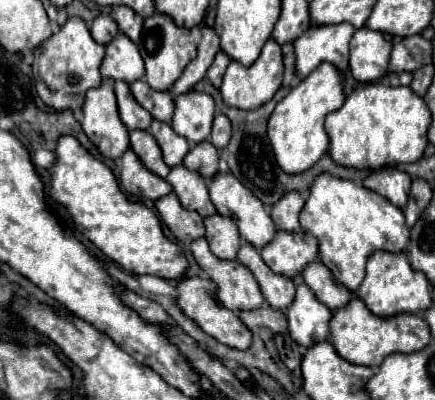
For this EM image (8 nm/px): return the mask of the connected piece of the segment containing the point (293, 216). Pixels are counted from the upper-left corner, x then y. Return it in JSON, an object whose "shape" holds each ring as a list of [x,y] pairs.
{"shape":[[[297,190],[283,194],[283,198],[279,202],[275,202],[275,206],[271,206],[271,218],[273,218],[275,226],[281,230],[287,230],[287,232],[301,230],[299,212],[301,212],[303,204],[305,204],[305,200]]]}

